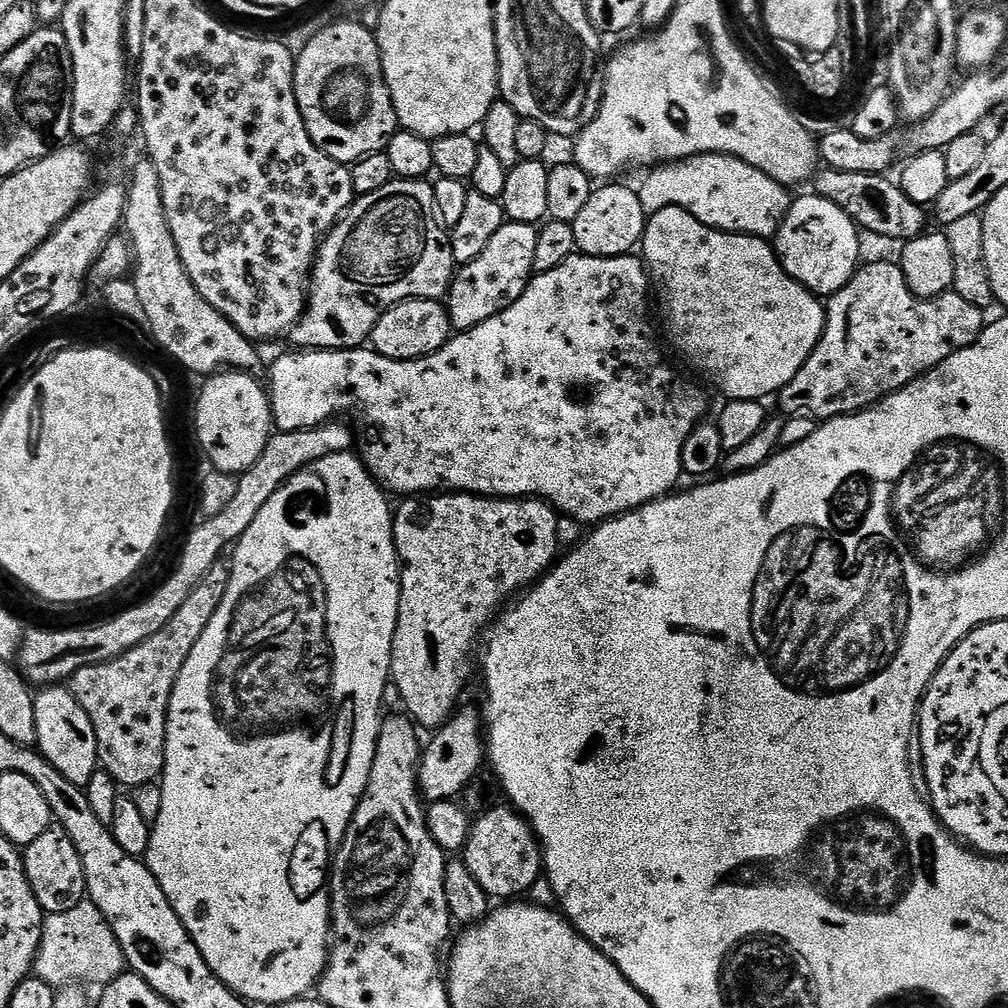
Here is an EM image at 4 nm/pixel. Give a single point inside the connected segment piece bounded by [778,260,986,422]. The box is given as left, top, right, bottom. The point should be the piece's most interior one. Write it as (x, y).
(878, 336)

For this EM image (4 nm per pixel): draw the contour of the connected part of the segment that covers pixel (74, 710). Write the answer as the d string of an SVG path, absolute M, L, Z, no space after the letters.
M48 686L35 693L36 719L35 747L66 778L66 782L74 782L78 787L87 789L90 778L98 770L98 742L94 734L94 726L82 710L82 706L72 697L71 691L64 686Z

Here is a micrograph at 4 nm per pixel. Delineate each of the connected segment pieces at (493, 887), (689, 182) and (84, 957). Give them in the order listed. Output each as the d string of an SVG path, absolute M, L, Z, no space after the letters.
M511 806L492 807L471 821L462 859L470 874L478 878L478 886L482 886L484 893L490 898L496 899L497 896L500 902L528 894L536 880L542 876L544 867L540 841L536 839L527 820Z
M704 152L700 156L673 160L671 164L653 167L648 174L638 184L640 201L648 214L663 208L681 208L698 218L698 222L720 232L772 238L788 212L790 195L785 185L774 182L774 178L762 174L762 170L733 156L723 156L721 152Z
M81 900L74 910L53 912L44 921L44 936L40 939L40 949L36 951L34 963L35 979L44 980L59 990L69 986L112 983L126 971L124 955L118 946L118 938L110 930L106 918L92 901Z

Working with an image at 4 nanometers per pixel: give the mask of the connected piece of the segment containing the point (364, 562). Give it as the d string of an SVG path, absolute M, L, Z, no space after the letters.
M349 450L318 458L306 470L296 472L258 510L258 518L250 522L250 530L234 545L226 598L214 610L210 626L202 630L202 638L194 642L186 666L178 674L168 707L168 741L164 747L164 771L160 788L160 813L154 816L154 830L146 863L158 878L162 894L174 906L174 914L186 926L190 938L198 946L206 966L241 1000L256 1004L282 1006L291 1000L309 995L317 987L320 973L328 964L332 935L332 897L330 895L330 865L334 850L352 821L354 810L370 778L376 743L382 723L383 691L392 670L392 643L398 622L400 605L401 563L392 537L393 509L388 509L389 497L376 483L364 461Z

